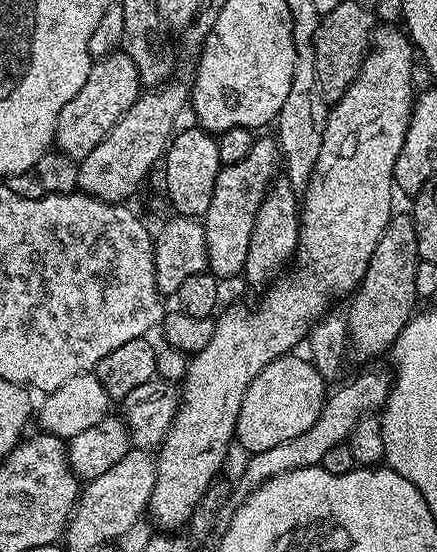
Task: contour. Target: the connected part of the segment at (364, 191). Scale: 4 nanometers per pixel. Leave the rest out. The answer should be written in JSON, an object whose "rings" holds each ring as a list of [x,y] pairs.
{"rings":[[[376,26],[373,32],[373,46],[367,53],[366,61],[361,65],[359,76],[349,85],[349,89],[345,89],[345,93],[342,97],[334,100],[334,102],[330,104],[327,112],[327,124],[325,125],[325,137],[321,141],[321,153],[317,153],[315,171],[311,174],[311,180],[307,182],[307,190],[302,192],[301,195],[299,248],[297,250],[297,264],[299,263],[299,268],[297,268],[296,271],[288,270],[282,277],[276,278],[274,282],[264,290],[268,291],[264,293],[263,300],[256,305],[254,311],[249,307],[231,307],[223,316],[220,314],[218,318],[215,319],[215,332],[213,333],[213,337],[209,337],[209,345],[205,345],[205,349],[201,349],[187,360],[187,371],[183,374],[181,380],[179,412],[175,414],[175,420],[171,422],[167,436],[165,436],[163,442],[159,444],[157,454],[154,456],[155,484],[153,485],[153,493],[151,494],[149,504],[149,519],[160,532],[175,533],[180,529],[186,528],[191,522],[193,509],[197,509],[197,501],[201,501],[201,493],[205,493],[205,489],[209,489],[209,485],[214,479],[220,478],[222,471],[219,470],[222,469],[223,462],[227,459],[227,450],[230,449],[231,443],[233,447],[235,426],[237,425],[237,413],[241,413],[241,401],[245,401],[245,393],[249,389],[253,377],[257,377],[257,373],[261,373],[261,369],[265,369],[265,365],[269,365],[277,357],[292,354],[292,352],[298,348],[295,346],[297,346],[302,339],[304,342],[304,340],[308,338],[311,328],[314,327],[324,315],[328,314],[330,307],[327,306],[330,305],[331,298],[333,298],[334,295],[345,294],[344,296],[346,296],[348,293],[354,292],[355,288],[358,287],[359,283],[365,277],[365,269],[369,269],[369,257],[373,257],[373,249],[377,249],[377,241],[381,241],[381,233],[385,233],[385,225],[389,225],[393,214],[393,208],[391,208],[391,191],[393,192],[395,166],[397,165],[397,157],[405,145],[405,133],[409,129],[411,108],[417,98],[417,86],[415,87],[415,59],[417,63],[417,52],[410,38],[408,38],[400,28],[399,31],[395,27]]]}

